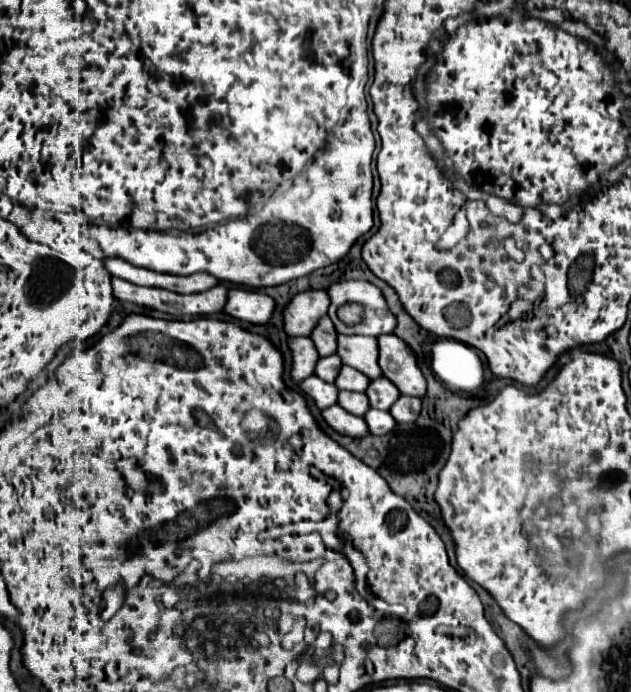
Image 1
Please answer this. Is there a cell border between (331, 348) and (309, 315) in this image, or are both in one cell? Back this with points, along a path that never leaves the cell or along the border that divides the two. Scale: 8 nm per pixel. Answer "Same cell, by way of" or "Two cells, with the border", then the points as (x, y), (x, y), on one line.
Two cells, with the border (310, 337), (313, 333), (313, 330), (315, 330), (315, 328), (317, 327), (317, 322), (320, 322), (320, 319), (322, 317), (328, 315)

